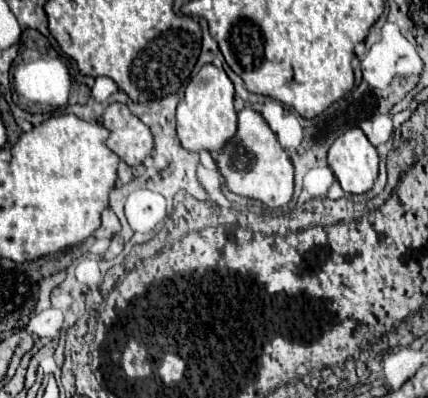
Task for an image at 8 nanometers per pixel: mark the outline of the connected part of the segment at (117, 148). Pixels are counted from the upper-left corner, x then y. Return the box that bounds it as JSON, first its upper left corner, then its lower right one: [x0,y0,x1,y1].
[103,103,153,165]

